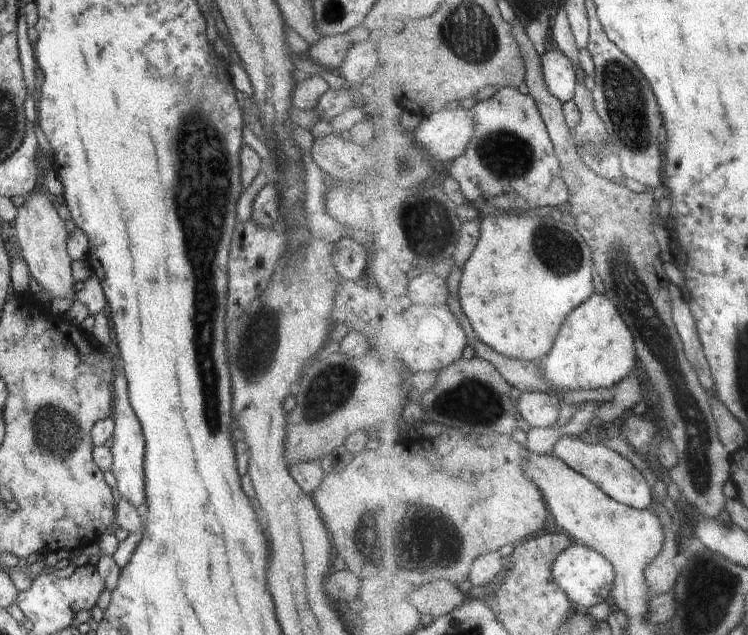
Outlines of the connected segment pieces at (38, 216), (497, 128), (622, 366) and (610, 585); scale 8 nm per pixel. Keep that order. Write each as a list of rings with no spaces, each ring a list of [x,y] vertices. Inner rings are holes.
[[[37,188],[26,195],[24,204],[18,208],[18,215],[15,218],[16,238],[22,248],[24,260],[28,264],[32,282],[38,282],[43,288],[42,297],[49,301],[56,297],[72,296],[74,288],[74,279],[70,268],[70,255],[67,251],[66,225],[58,215],[56,208],[52,205],[52,196],[49,193],[36,191]]]
[[[501,87],[491,99],[480,101],[472,108],[473,115],[477,118],[477,136],[470,143],[469,151],[460,159],[456,159],[450,168],[451,178],[456,179],[462,187],[463,193],[470,203],[478,202],[478,190],[486,198],[498,194],[498,188],[502,194],[510,194],[512,198],[518,198],[517,205],[522,198],[528,202],[526,209],[533,207],[566,206],[569,201],[570,191],[567,182],[561,173],[561,160],[558,158],[557,149],[553,137],[542,114],[541,107],[537,100],[530,94],[524,94],[516,87]],[[492,186],[492,194],[488,196],[488,188]]]
[[[595,293],[569,316],[553,350],[538,364],[543,376],[558,389],[612,389],[630,373],[640,370],[634,338],[616,302],[606,293]]]
[[[575,542],[565,550],[557,558],[553,571],[558,584],[568,593],[573,604],[586,606],[589,610],[592,606],[611,598],[615,589],[617,572],[612,561],[584,542]]]

